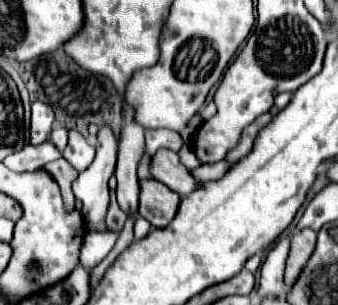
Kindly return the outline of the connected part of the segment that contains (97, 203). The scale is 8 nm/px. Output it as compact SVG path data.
M111 128L99 130L97 156L87 170L83 170L73 184L75 198L83 202L83 216L93 226L95 232L107 232L105 216L109 208L109 188L107 182L115 172L117 142Z

